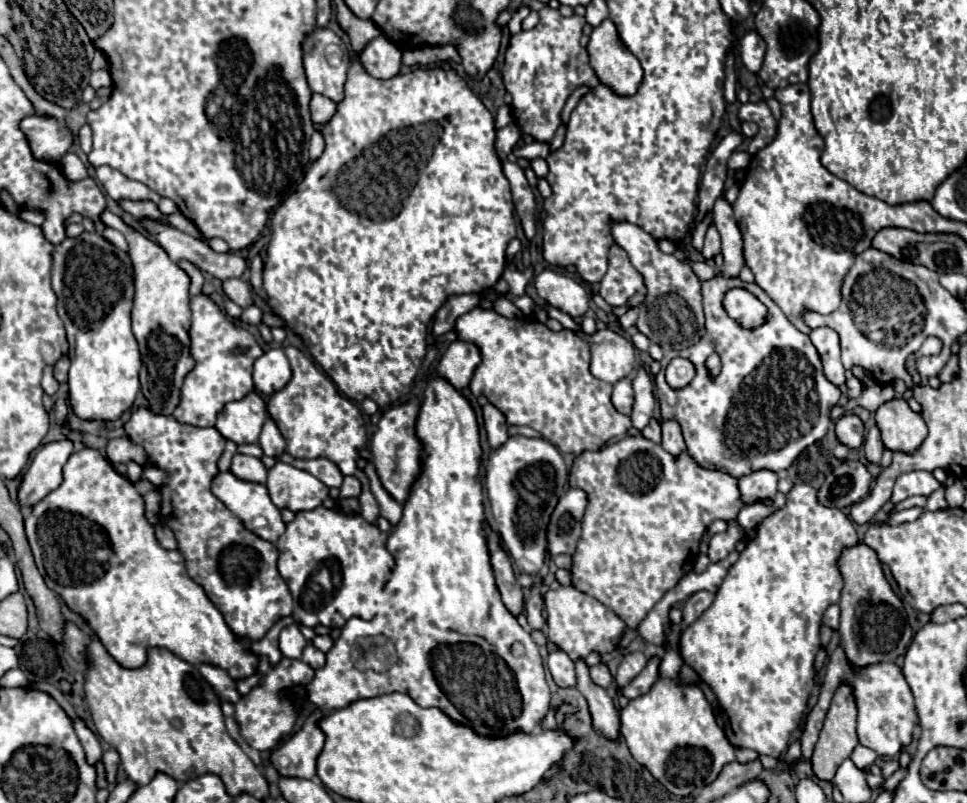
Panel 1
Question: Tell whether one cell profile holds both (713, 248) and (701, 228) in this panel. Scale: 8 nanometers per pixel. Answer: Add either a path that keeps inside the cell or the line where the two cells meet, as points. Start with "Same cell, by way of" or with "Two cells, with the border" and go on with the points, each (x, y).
Two cells, with the border (699, 254), (701, 250), (703, 250), (703, 246), (705, 244), (705, 234), (707, 234), (707, 230), (709, 229), (709, 226), (711, 226), (712, 223)

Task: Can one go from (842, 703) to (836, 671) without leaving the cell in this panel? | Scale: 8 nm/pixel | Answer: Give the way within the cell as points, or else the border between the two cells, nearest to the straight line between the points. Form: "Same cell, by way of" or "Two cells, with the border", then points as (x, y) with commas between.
Two cells, with the border (835, 694), (841, 684), (848, 684), (852, 691), (854, 691), (855, 704), (858, 710), (856, 733), (859, 744)

